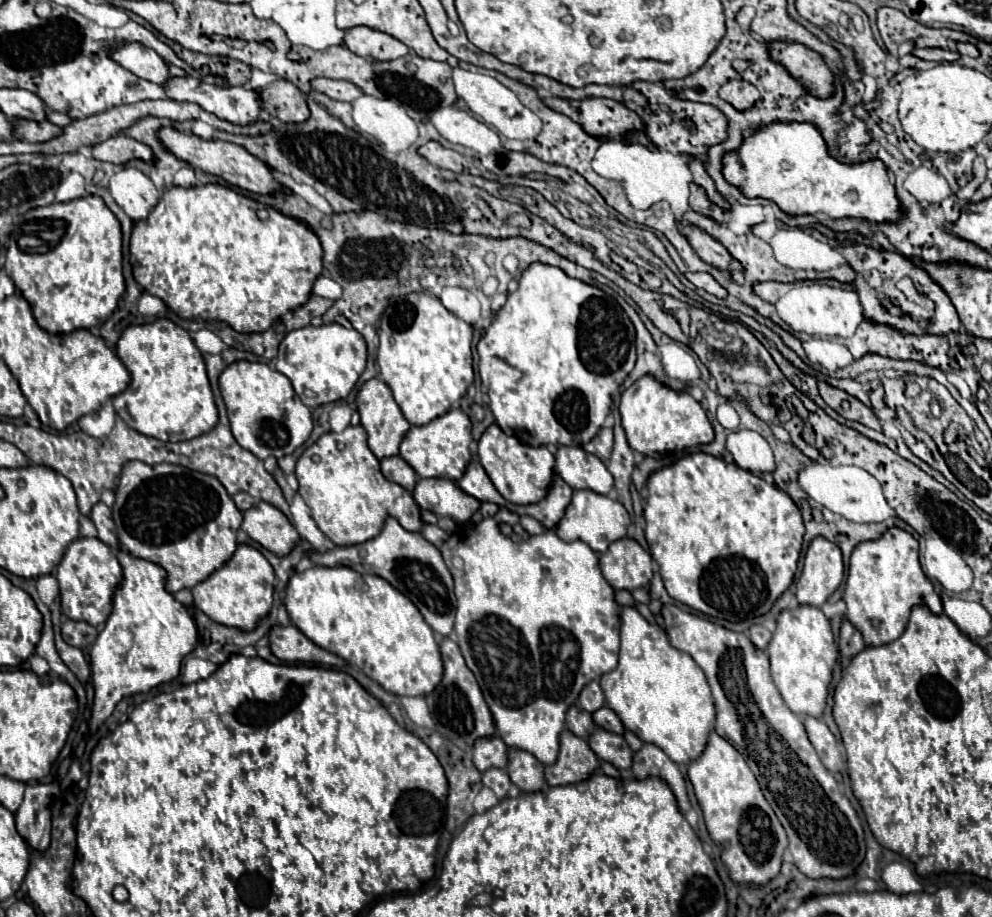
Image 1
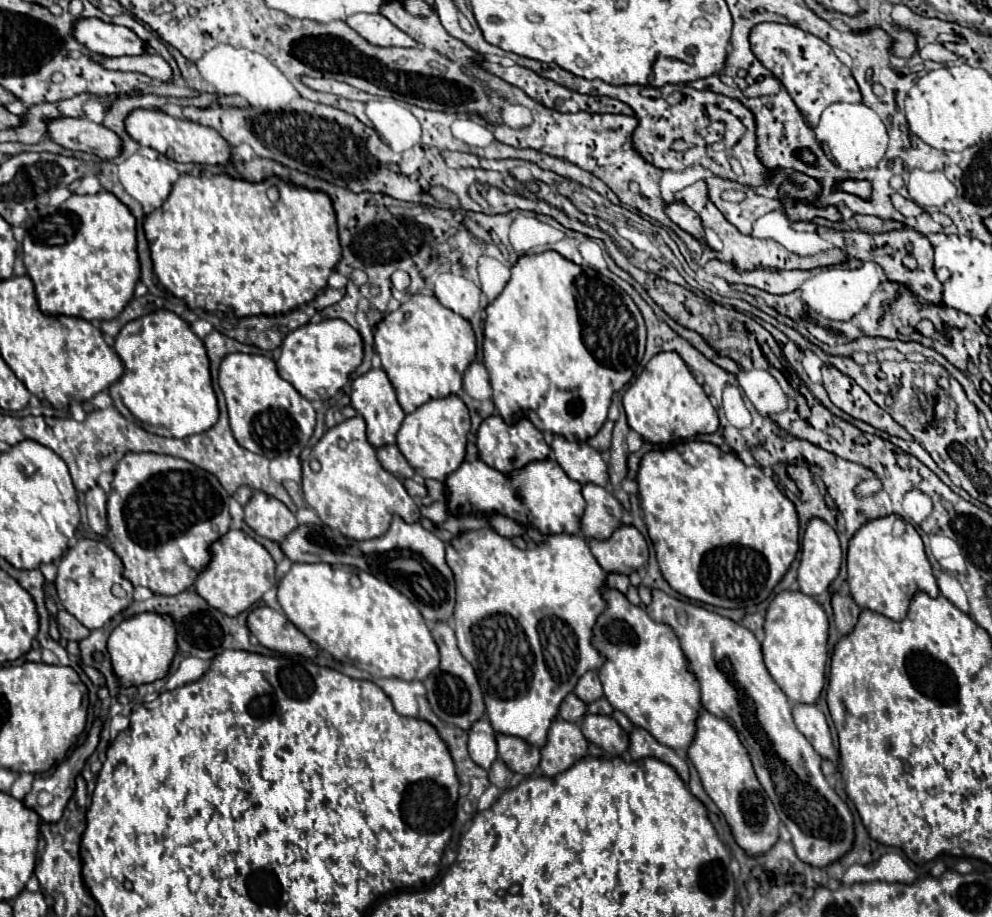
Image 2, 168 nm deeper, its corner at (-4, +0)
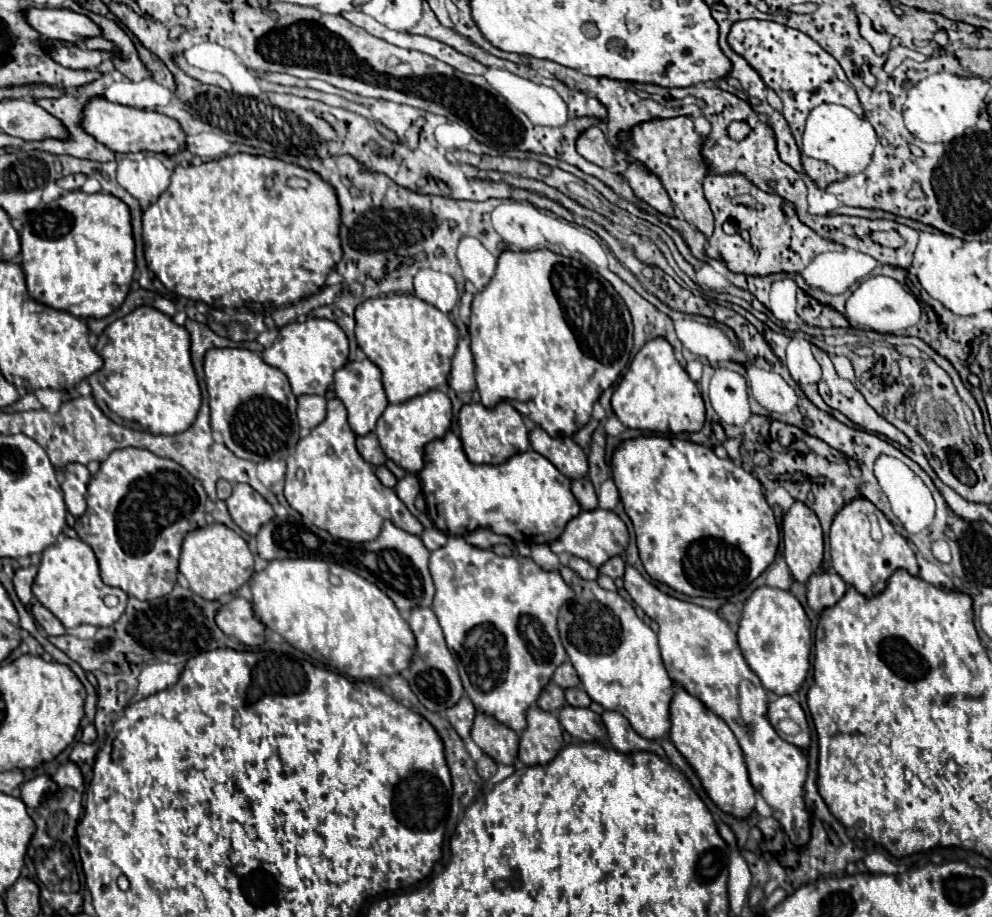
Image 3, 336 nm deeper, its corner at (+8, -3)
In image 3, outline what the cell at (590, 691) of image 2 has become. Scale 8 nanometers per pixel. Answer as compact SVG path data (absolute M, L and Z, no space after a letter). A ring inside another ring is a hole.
M566 660L564 664L560 664L554 674L552 674L552 682L556 682L560 688L572 688L572 686L580 686L578 674L574 672L574 666Z

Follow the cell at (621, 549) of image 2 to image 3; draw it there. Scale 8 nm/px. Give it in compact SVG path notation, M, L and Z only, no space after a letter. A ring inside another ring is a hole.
M594 508L594 510L580 510L580 514L566 524L566 530L562 532L562 536L550 544L550 550L554 554L568 552L582 560L588 560L590 564L594 564L598 568L608 558L622 554L626 550L626 544L628 544L628 528L620 520L620 516L612 510Z

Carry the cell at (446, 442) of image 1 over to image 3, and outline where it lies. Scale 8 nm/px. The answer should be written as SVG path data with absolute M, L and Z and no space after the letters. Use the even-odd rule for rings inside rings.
M430 390L422 396L414 396L402 404L388 404L384 414L376 422L376 436L384 454L398 464L400 468L408 470L410 474L418 474L422 468L422 448L434 440L434 436L444 436L452 422L452 404L450 398L440 390Z

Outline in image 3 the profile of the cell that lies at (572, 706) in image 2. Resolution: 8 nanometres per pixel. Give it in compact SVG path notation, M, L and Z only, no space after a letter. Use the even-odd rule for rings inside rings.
M548 682L536 700L536 706L540 706L546 712L558 712L564 704L564 690L554 682Z

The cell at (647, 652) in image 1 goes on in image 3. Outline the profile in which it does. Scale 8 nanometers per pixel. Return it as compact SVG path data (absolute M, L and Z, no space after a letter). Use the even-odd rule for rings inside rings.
M546 544L532 546L532 560L546 572L558 572L574 590L574 598L558 614L558 632L586 694L606 710L622 712L642 738L664 738L670 732L666 708L670 708L674 684L662 664L658 638L652 628L642 622L634 606L618 592L604 590L594 580L580 578Z

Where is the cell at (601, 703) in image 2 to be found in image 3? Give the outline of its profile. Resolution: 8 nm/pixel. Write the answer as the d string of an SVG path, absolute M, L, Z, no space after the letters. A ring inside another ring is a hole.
M566 688L564 690L564 694L566 694L566 702L570 704L570 706L580 706L580 708L588 708L590 706L590 698L586 696L586 692L582 690L582 688Z

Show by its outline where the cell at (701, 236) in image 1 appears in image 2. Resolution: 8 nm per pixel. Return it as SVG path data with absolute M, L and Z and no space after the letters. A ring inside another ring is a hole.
M672 203L672 205L666 205L666 215L680 227L684 229L686 233L690 233L696 241L704 243L706 245L706 235L704 235L704 225L700 221L700 217L686 205L682 203Z

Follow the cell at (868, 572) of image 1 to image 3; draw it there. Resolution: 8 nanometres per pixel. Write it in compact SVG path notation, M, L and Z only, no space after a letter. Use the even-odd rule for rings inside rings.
M854 498L852 502L842 506L842 510L834 516L834 522L830 526L832 568L846 580L848 586L854 586L864 596L878 594L886 586L886 580L898 568L906 568L912 576L918 576L916 554L908 546L904 536L894 530L892 524L884 526L884 538L880 542L870 538L870 522L868 522L870 512L876 514L876 506L870 500Z

